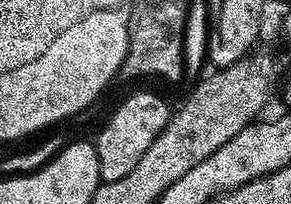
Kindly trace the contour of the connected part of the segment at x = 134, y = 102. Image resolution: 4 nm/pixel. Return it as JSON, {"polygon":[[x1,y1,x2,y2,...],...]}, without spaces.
{"polygon":[[150,91,132,94,120,102,120,107,108,118,108,123,100,130,100,135,94,138,94,145,98,152,98,168,101,182,122,180,138,160,146,153,146,148,154,144,156,137,166,128,170,117,170,106]]}

